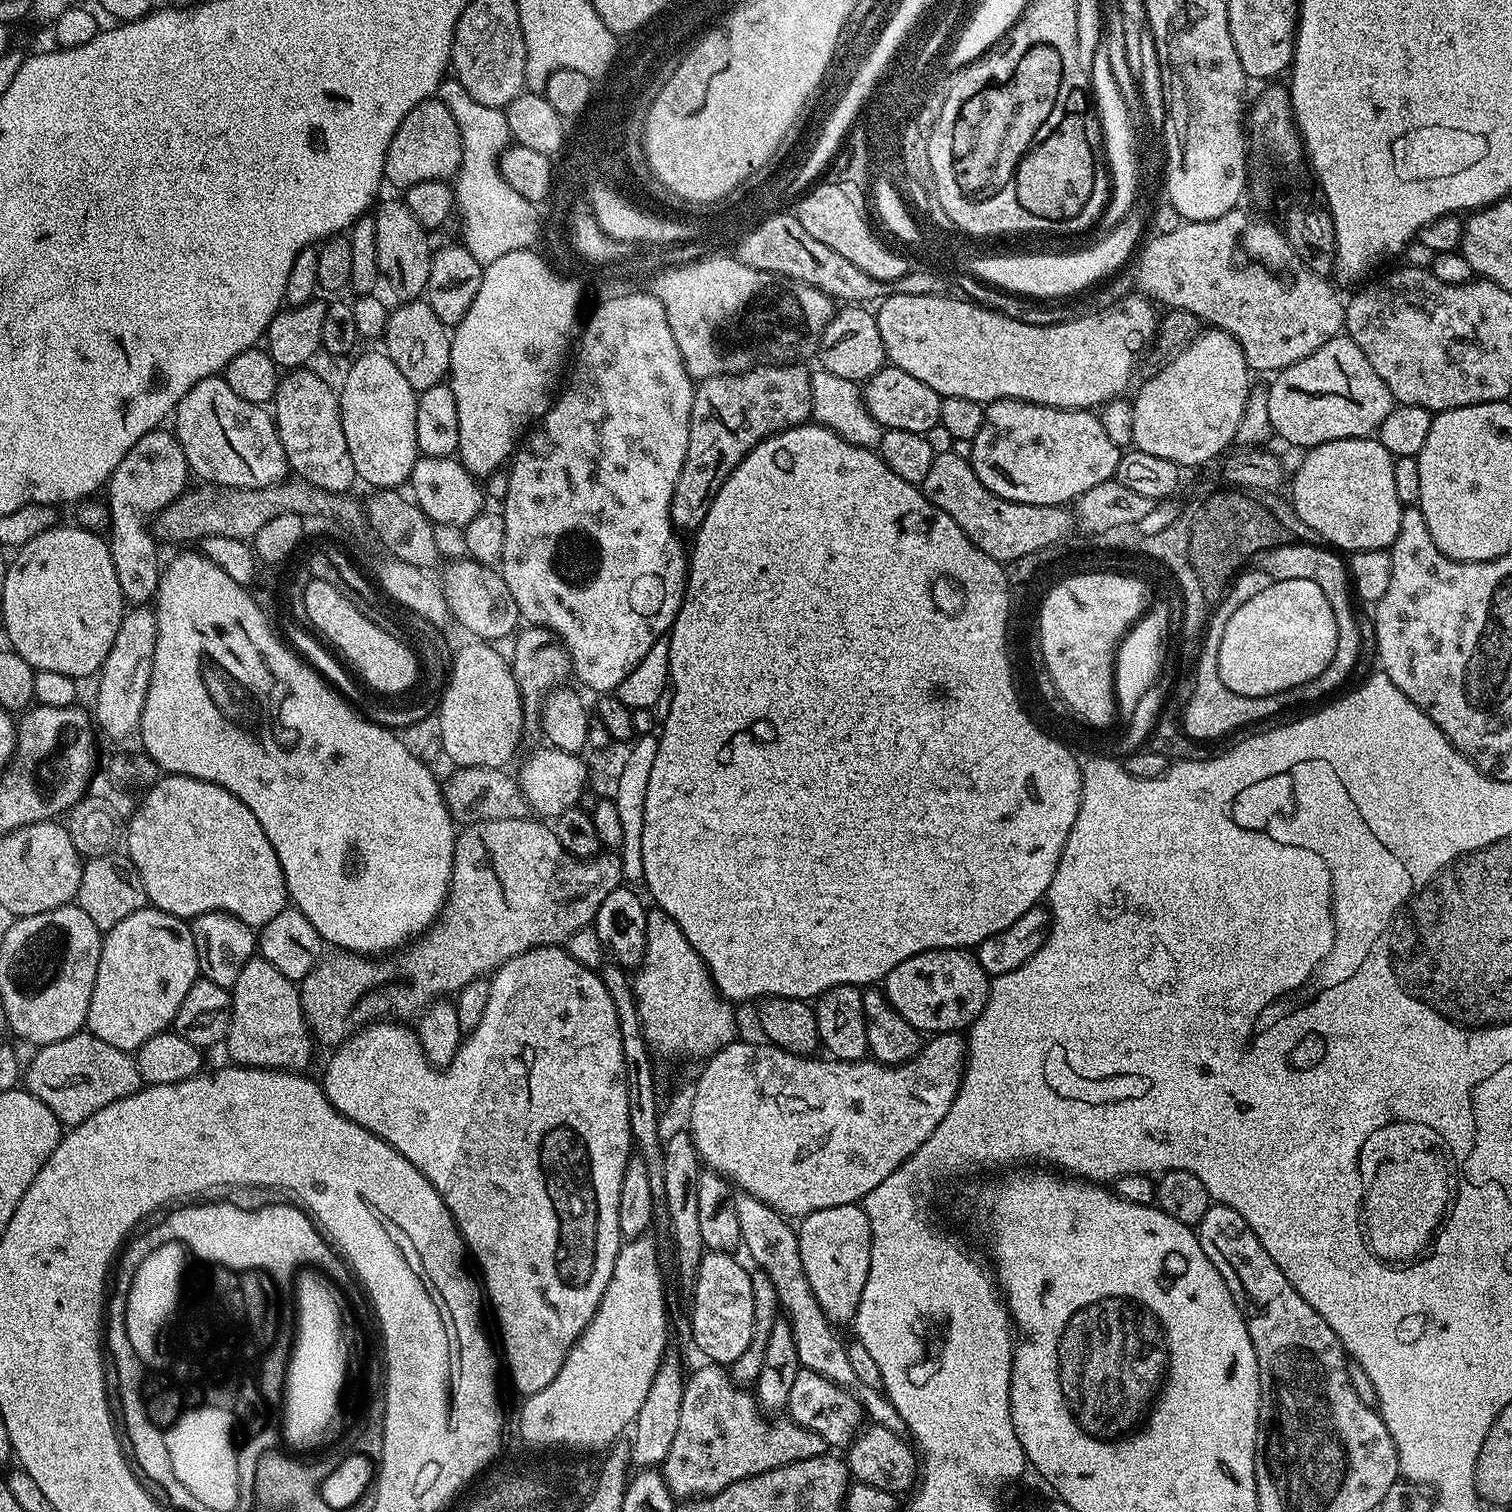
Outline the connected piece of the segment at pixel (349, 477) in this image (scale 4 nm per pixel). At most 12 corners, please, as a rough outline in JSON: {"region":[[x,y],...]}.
{"region":[[281,375],[276,433],[289,469],[344,494],[358,477],[335,387]]}

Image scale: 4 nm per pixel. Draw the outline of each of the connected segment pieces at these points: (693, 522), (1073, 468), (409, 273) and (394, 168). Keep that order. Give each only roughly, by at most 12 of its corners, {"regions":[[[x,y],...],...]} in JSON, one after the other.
{"regions":[[[800,362],[699,381],[672,527],[695,533],[730,474],[812,415]],[[994,400],[974,474],[1010,502],[1071,505],[1113,479],[1099,415]],[[403,199],[375,205],[378,270],[397,301],[427,293],[433,245]],[[439,98],[422,101],[394,134],[384,180],[455,177],[462,138]]]}

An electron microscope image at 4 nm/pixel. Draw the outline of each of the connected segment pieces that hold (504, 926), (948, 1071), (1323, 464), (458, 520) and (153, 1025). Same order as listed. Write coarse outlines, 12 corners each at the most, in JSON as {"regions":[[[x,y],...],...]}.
{"regions":[[[536,818],[461,827],[448,899],[379,958],[299,981],[339,1046],[531,948],[563,945],[625,883]],[[960,1032],[906,1064],[733,1042],[696,1155],[785,1218],[860,1204],[934,1134]],[[1359,436],[1307,449],[1292,508],[1344,554],[1391,549],[1397,461]],[[419,455],[411,499],[436,526],[463,530],[486,508],[456,456]],[[189,921],[103,933],[87,1031],[132,1054],[200,976]]]}

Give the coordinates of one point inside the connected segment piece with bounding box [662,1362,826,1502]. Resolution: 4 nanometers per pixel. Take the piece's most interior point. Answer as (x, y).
(723, 1436)

